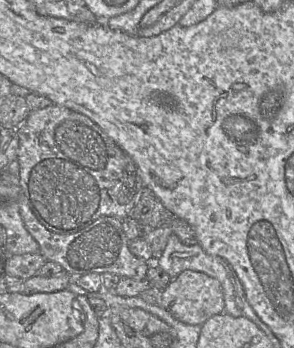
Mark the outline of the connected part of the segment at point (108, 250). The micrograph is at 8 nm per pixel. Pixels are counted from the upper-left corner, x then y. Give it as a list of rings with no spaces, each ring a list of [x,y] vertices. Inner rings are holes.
[[[23,194],[19,195],[20,215],[24,225],[40,247],[40,253],[47,261],[61,265],[65,272],[73,278],[90,273],[113,273],[121,278],[135,280],[147,279],[149,263],[136,257],[130,252],[129,240],[126,237],[122,219],[112,216],[102,216],[84,230],[73,234],[60,234],[51,231],[43,222],[30,213],[28,204]]]

